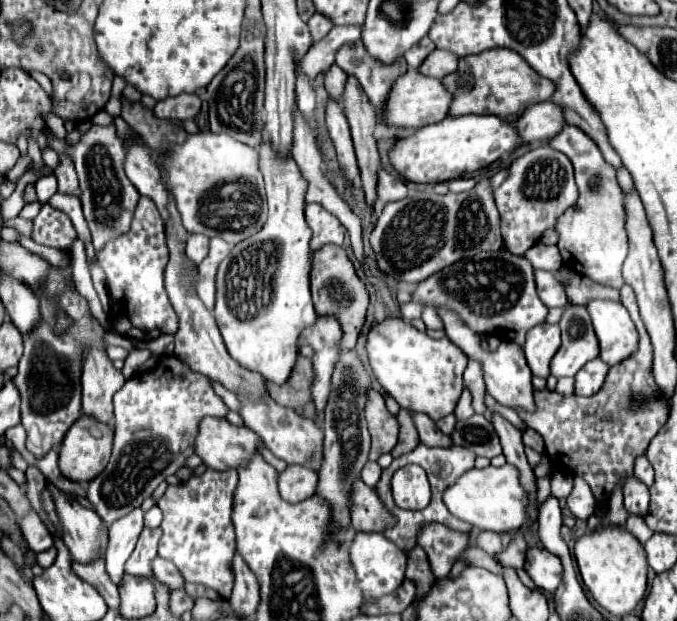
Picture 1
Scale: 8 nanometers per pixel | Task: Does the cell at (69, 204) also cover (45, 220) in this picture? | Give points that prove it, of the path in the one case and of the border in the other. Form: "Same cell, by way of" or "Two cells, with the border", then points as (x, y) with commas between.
Two cells, with the border (48, 202), (51, 207), (66, 213), (70, 217), (79, 239)

